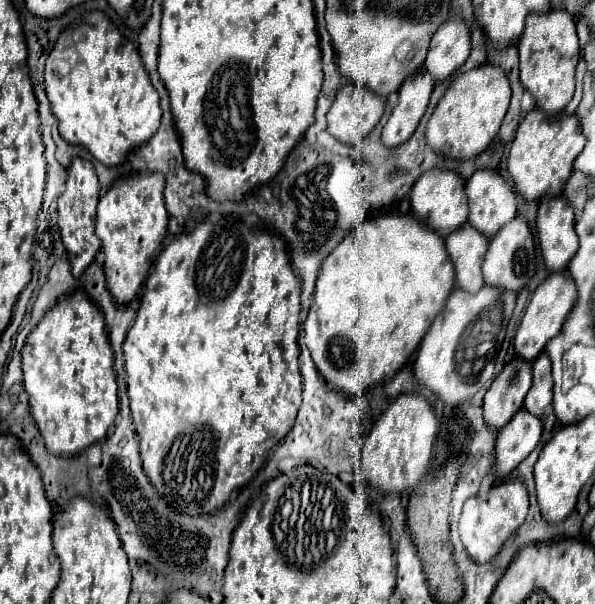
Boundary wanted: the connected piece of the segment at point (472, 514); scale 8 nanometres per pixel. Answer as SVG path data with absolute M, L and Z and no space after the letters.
M519 476L505 478L497 486L493 486L483 500L481 496L471 496L461 512L459 518L459 536L469 552L469 556L475 562L489 562L503 546L503 542L517 532L517 528L525 522L529 510L529 498L527 498L527 488L525 482Z

